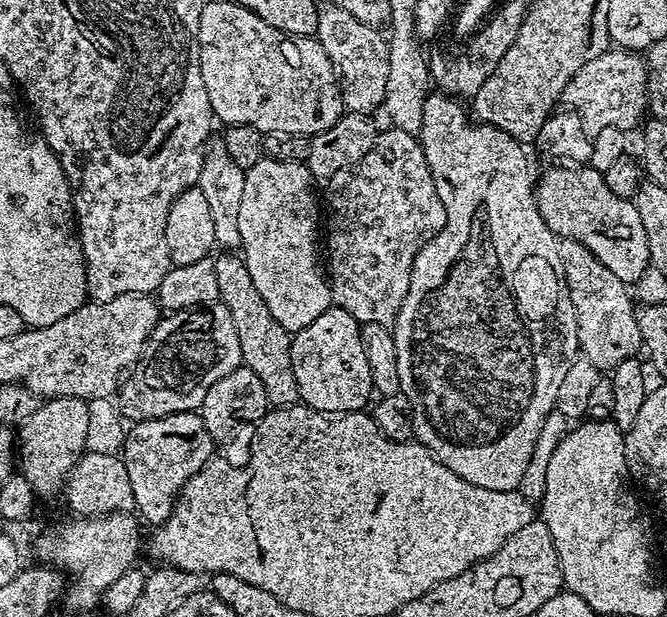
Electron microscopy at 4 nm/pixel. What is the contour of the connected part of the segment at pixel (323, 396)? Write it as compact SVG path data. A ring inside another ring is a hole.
M330 306L322 314L318 314L318 318L310 322L310 326L300 329L292 336L292 365L300 400L315 412L343 414L369 407L374 389L370 362L366 358L363 338L360 337L361 327L355 318L346 314L346 310Z

